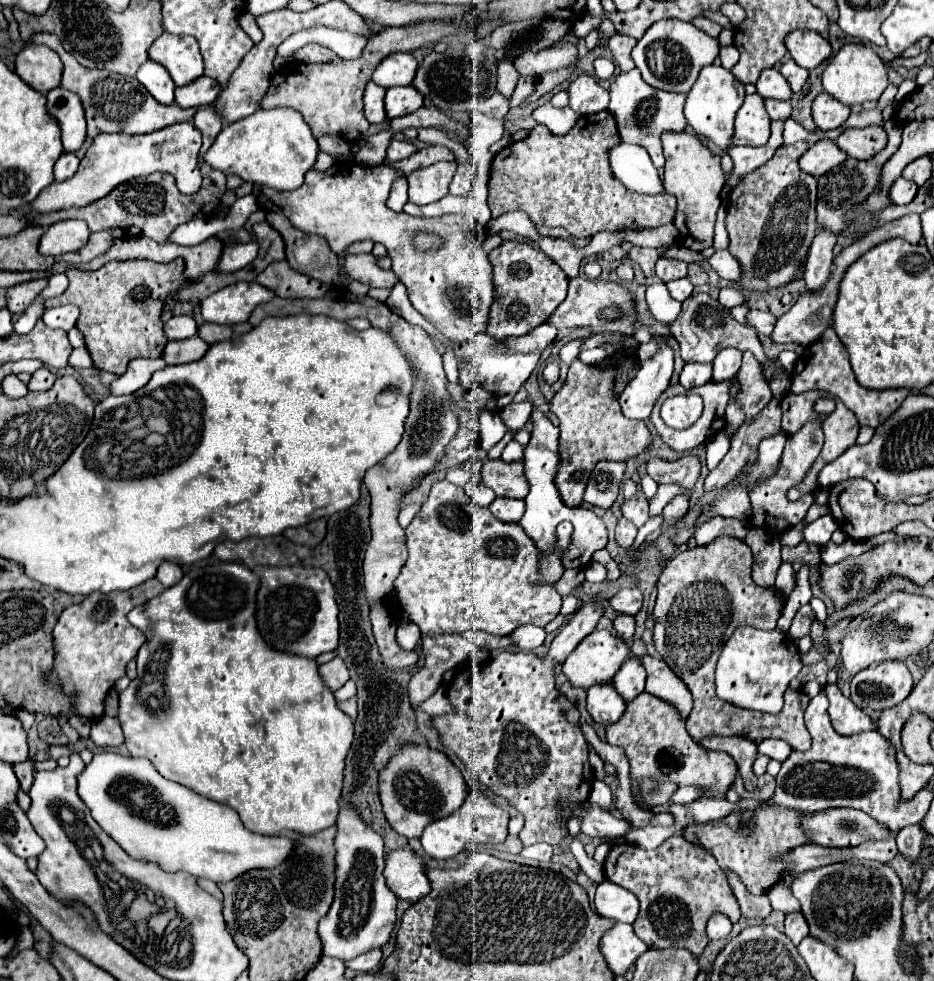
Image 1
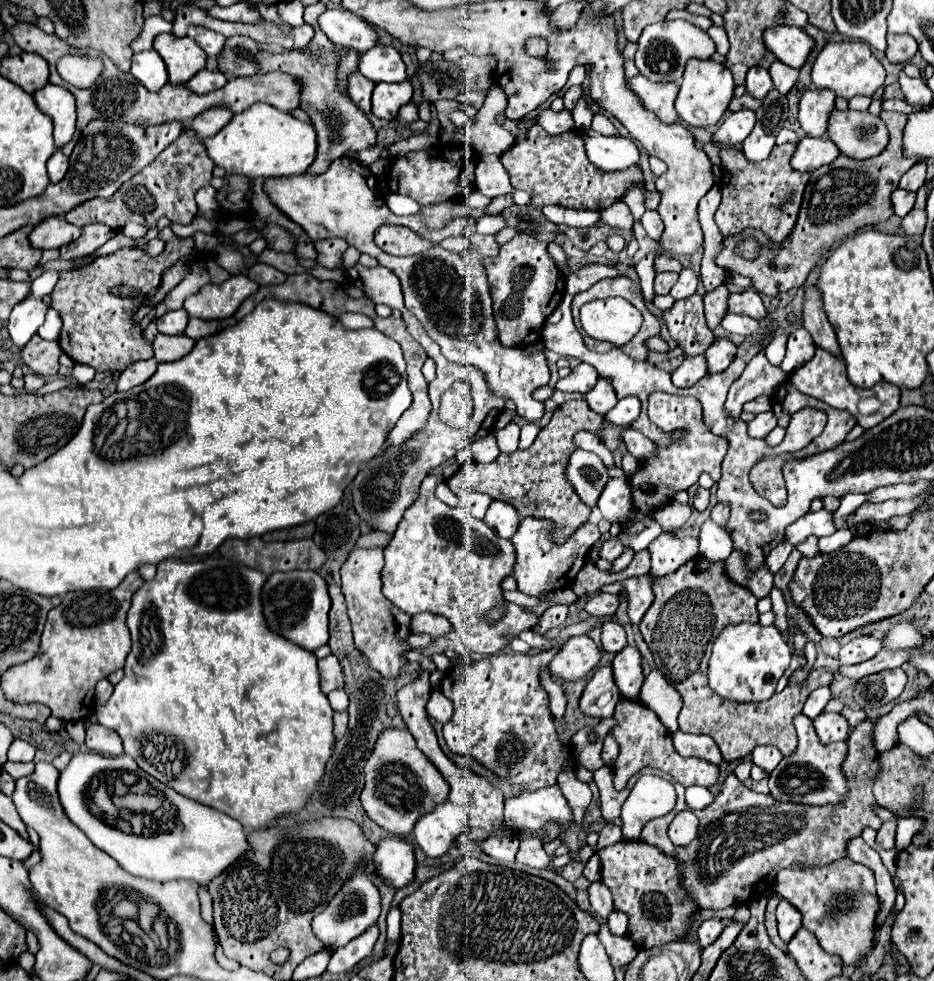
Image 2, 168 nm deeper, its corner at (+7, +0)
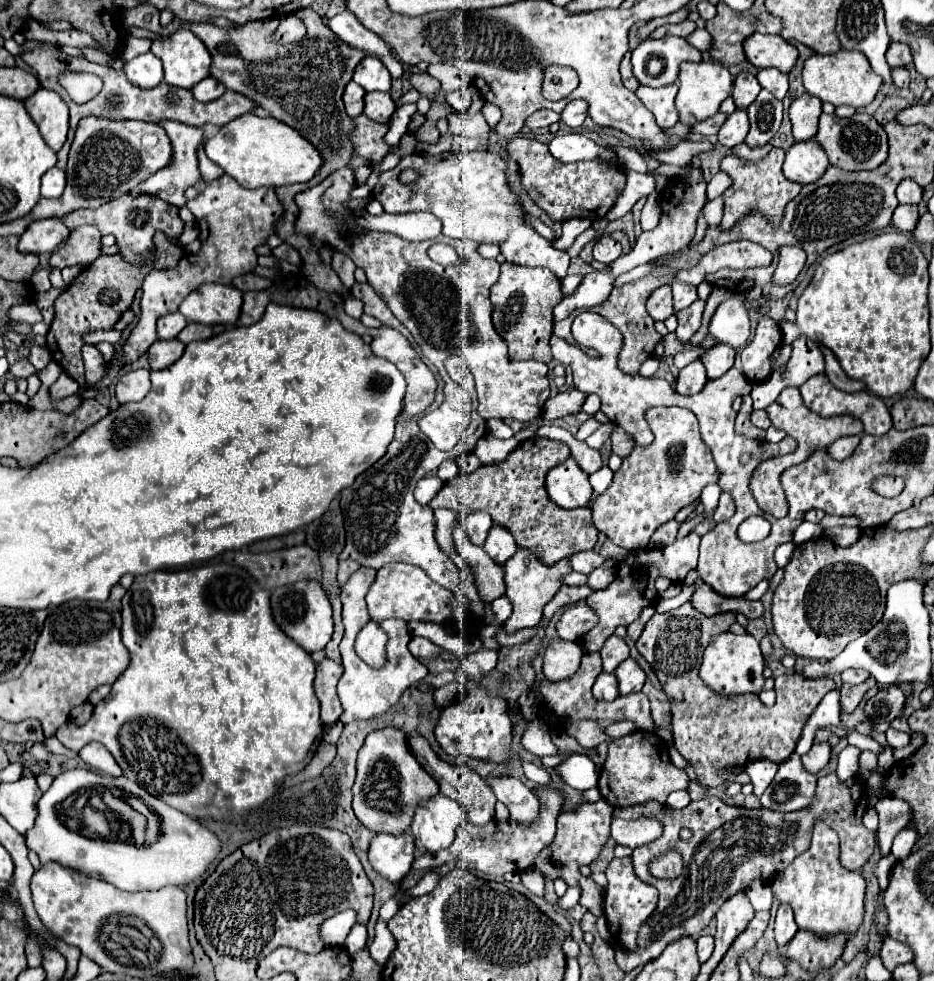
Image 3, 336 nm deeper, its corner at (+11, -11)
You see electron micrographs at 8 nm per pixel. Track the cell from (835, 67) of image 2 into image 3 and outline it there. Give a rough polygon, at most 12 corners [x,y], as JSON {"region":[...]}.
{"region":[[860,51],[812,55],[810,95],[864,107],[882,79]]}

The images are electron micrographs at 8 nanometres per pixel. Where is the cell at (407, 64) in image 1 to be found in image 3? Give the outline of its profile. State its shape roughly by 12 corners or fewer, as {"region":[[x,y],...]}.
{"region":[[364,57],[354,81],[366,91],[390,91],[392,77],[376,57]]}

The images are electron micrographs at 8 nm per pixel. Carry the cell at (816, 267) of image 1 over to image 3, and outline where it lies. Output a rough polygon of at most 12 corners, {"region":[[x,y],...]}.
{"region":[[820,343],[826,377],[840,391],[862,391],[864,383],[846,377],[836,355]]}

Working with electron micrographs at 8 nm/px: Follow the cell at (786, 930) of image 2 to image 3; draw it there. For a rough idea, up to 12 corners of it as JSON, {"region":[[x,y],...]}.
{"region":[[786,903],[776,913],[776,943],[784,951],[796,935],[792,907]]}

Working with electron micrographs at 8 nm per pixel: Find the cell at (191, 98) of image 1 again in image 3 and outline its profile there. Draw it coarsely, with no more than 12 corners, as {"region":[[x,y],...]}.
{"region":[[212,77],[192,87],[202,103],[222,97],[226,87]]}

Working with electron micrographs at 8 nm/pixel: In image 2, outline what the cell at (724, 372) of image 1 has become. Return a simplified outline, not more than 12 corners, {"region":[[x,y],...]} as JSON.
{"region":[[716,338],[706,350],[708,372],[722,372],[736,356],[736,344]]}

